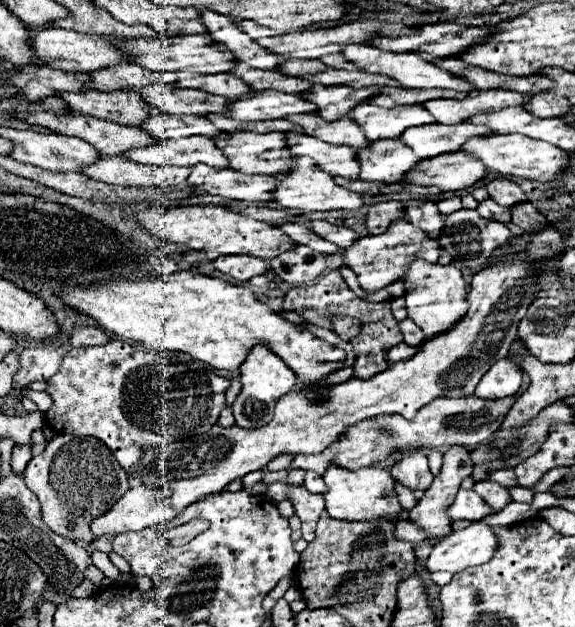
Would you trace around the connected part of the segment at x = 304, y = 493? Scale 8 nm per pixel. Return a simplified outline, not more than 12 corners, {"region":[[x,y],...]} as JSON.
{"region":[[271,483],[267,497],[291,501],[301,519],[303,539],[313,541],[325,511],[321,495],[303,485]]}

